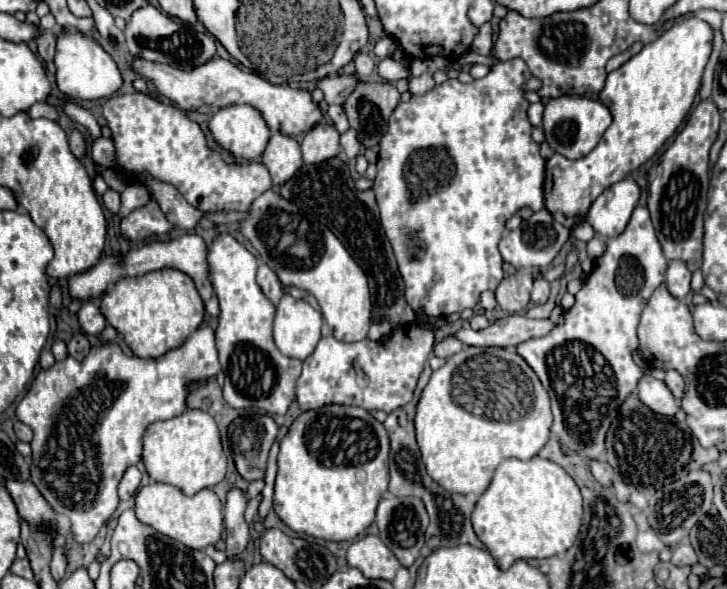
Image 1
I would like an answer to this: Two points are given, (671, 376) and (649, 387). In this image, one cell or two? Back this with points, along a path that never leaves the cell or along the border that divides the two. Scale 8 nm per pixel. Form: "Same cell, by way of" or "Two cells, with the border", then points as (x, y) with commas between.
Two cells, with the border (663, 380), (666, 383), (666, 386), (668, 386), (668, 388), (670, 388), (670, 390), (672, 391), (674, 398), (678, 402), (680, 402)

